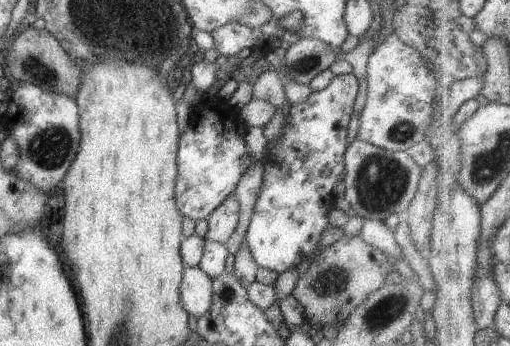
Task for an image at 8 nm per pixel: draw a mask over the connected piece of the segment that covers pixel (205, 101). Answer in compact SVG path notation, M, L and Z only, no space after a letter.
M215 95L202 98L191 109L188 127L182 131L177 141L176 153L176 182L173 188L175 207L181 217L193 220L206 220L206 217L235 189L242 173L250 166L250 155L244 142L245 124L237 117L238 111L230 107L226 100Z

